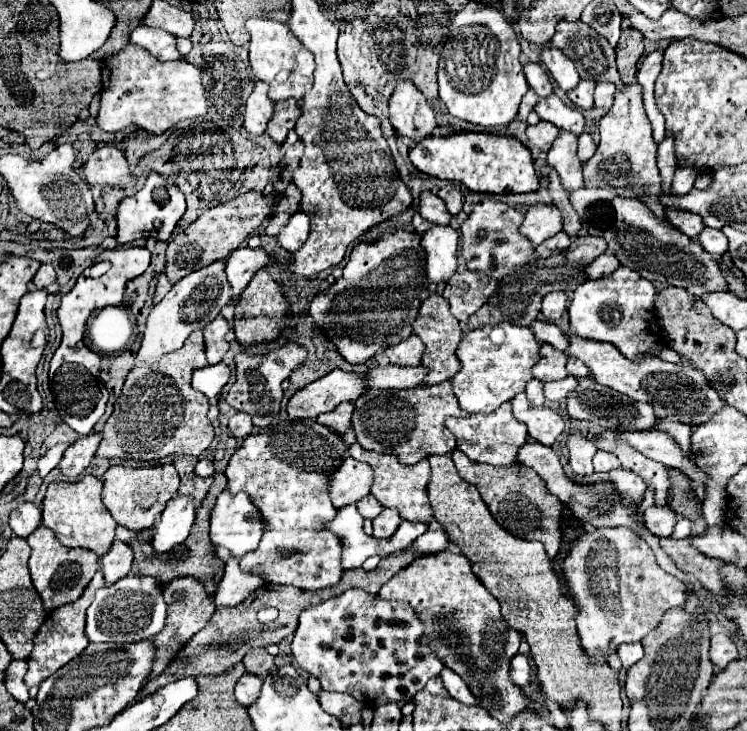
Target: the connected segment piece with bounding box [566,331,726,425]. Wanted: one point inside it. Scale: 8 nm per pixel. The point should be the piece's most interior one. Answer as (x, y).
(674, 390)

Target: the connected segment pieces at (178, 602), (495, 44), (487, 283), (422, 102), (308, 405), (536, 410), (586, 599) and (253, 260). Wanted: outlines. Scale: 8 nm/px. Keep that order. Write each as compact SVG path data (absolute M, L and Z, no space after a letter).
M178 577L172 579L162 587L166 605L168 605L168 617L166 617L166 627L154 637L156 645L156 657L154 657L154 667L150 677L158 677L164 671L164 665L184 647L184 641L190 641L214 615L216 605L212 601L212 595L204 589L204 585L196 577Z
M468 1L464 9L452 19L448 41L440 53L438 67L440 99L448 107L450 115L482 125L498 127L510 125L516 115L528 83L520 63L520 43L512 23L492 5L480 1Z
M460 269L448 279L448 283L442 291L442 297L450 303L452 315L460 323L466 323L468 317L472 313L476 313L476 309L480 309L484 305L484 301L488 301L488 297L494 293L496 285L498 285L498 281L490 275L486 275L484 271Z
M410 81L398 83L390 97L390 123L398 135L422 141L436 129L436 115L426 97Z
M332 371L322 379L296 391L288 401L288 417L316 419L320 413L336 409L342 401L356 401L364 393L364 375Z
M518 393L512 399L512 405L514 405L516 419L526 423L528 433L534 441L544 443L544 445L552 445L556 441L556 437L564 431L562 417L546 405L540 405L540 407L530 405L526 399L526 393Z
M586 529L572 545L562 569L570 597L578 607L582 647L592 659L608 659L620 643L640 641L658 627L668 609L686 603L684 583L660 569L654 551L632 529Z
M240 247L240 249L232 251L228 261L226 261L226 273L228 273L228 281L232 285L232 301L230 303L236 305L240 301L242 291L252 281L254 273L258 269L264 269L264 267L272 265L274 261L276 259L272 259L264 249Z

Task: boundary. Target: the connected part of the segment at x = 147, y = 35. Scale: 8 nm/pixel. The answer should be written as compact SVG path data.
M138 25L132 31L130 41L144 47L146 51L150 51L160 61L174 61L174 59L182 57L176 49L176 37L168 31L162 31L162 29Z

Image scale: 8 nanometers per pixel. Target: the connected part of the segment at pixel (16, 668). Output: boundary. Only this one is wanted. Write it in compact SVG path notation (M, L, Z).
M12 661L12 665L8 667L8 673L6 673L6 689L20 703L26 703L30 699L28 687L24 683L26 671L28 671L28 665L24 661Z

